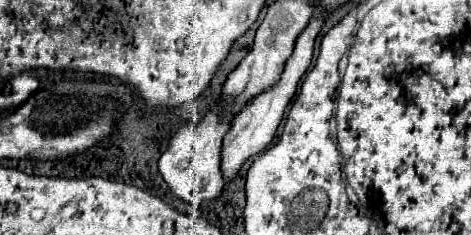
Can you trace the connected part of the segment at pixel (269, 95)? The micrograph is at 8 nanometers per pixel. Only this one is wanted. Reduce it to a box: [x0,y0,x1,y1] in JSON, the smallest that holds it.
[221,16,323,180]

